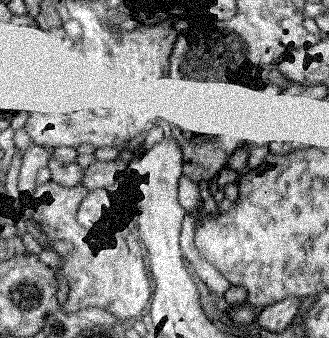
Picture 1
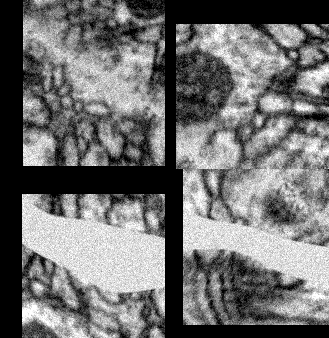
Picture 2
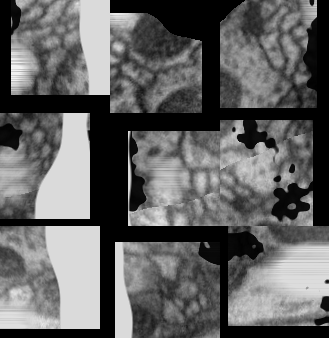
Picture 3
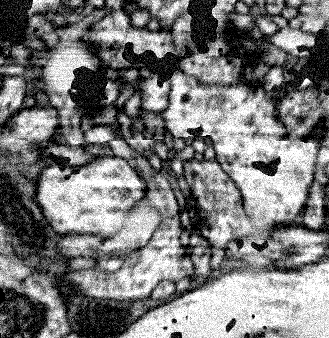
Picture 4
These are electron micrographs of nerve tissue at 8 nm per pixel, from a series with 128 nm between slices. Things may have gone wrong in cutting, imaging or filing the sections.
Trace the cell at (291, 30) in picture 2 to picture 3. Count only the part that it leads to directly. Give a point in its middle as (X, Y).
(293, 53)

